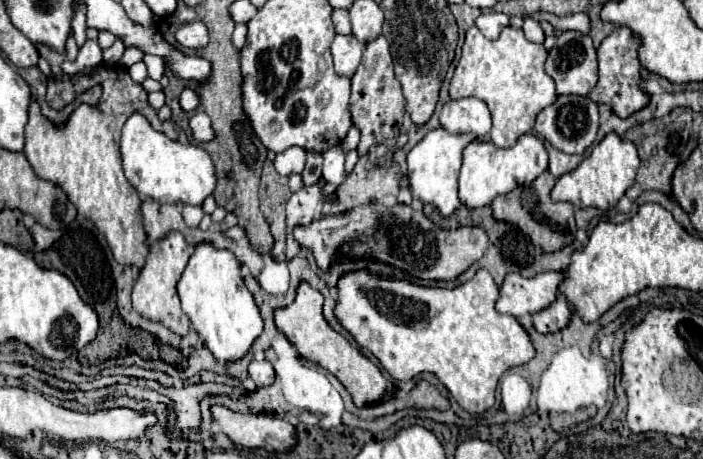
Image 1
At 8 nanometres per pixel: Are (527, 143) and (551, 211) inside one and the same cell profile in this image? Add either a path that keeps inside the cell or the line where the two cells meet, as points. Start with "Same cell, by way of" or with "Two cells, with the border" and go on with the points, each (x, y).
Two cells, with the border (491, 205), (496, 196), (508, 194), (508, 192), (512, 192), (517, 187), (532, 183), (542, 172), (548, 169)

